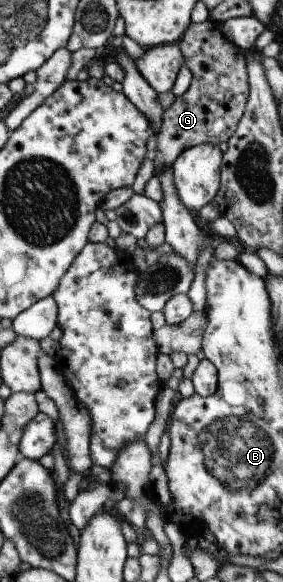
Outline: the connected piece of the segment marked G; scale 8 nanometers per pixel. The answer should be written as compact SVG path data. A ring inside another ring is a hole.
M211 19L190 23L176 45L183 65L190 71L191 81L188 90L162 113L156 149L151 154L154 175L164 166L171 166L174 159L190 147L206 143L218 146L231 139L249 95L244 51L224 38L220 24Z

